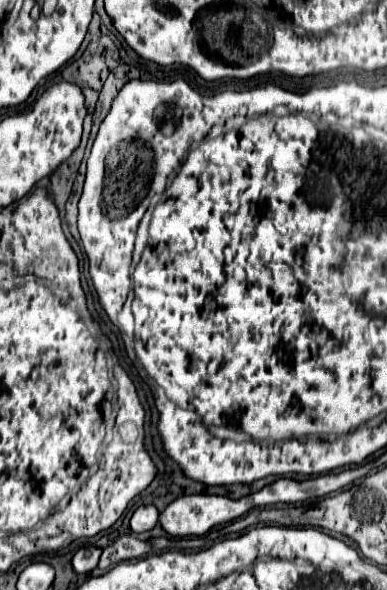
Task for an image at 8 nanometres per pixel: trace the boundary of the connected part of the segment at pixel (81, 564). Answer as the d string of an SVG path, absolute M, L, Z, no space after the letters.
M83 546L83 548L79 548L77 554L75 554L73 560L71 560L73 570L75 570L77 574L87 574L87 572L91 572L91 570L97 566L99 556L101 556L101 550L95 548L95 546Z

